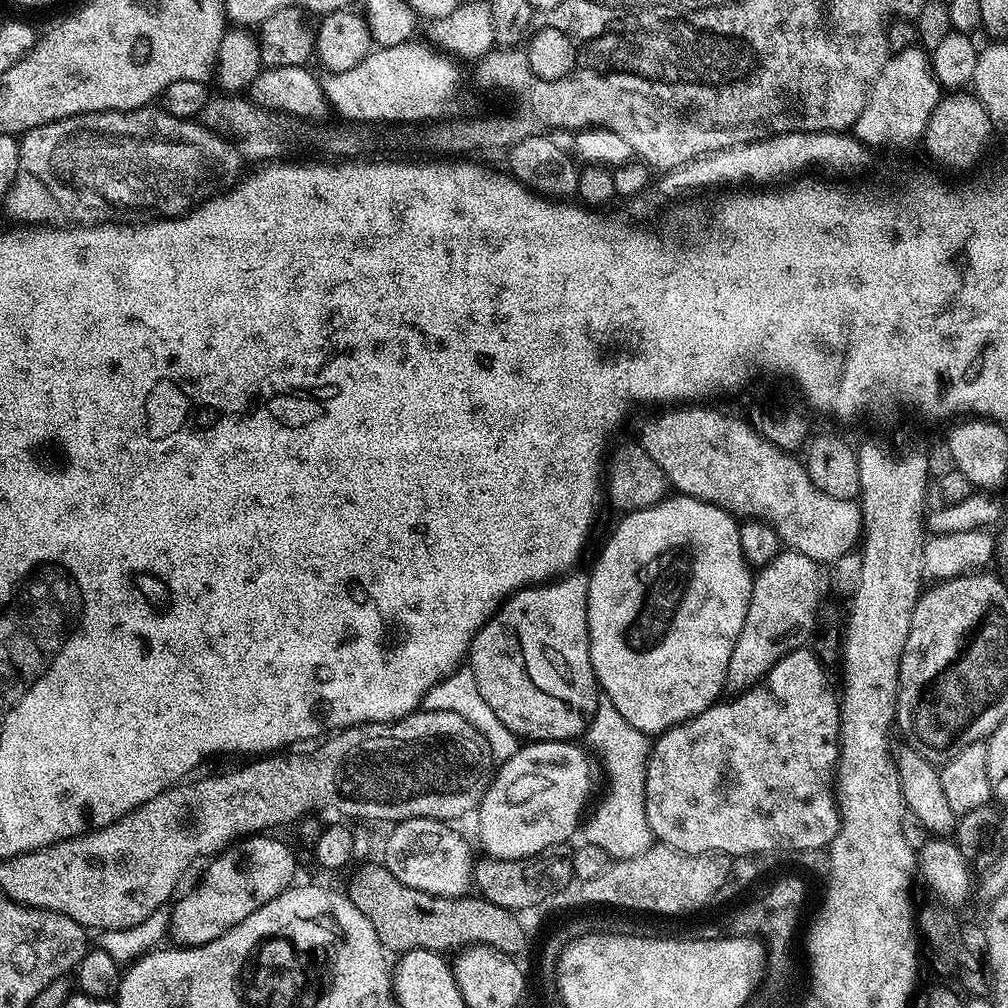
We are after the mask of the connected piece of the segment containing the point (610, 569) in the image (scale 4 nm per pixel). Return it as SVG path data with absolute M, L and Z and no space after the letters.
M679 494L669 495L654 506L643 508L637 512L629 512L624 520L612 532L612 537L604 544L600 557L596 560L592 572L588 576L588 641L590 642L590 662L596 675L599 691L614 707L618 714L634 726L634 730L642 730L649 734L665 732L675 724L686 722L698 714L702 714L711 704L717 703L725 691L730 666L730 654L734 654L734 642L738 642L738 634L742 630L742 622L746 622L746 610L752 597L753 569L744 557L740 524L737 517L726 508L696 497Z

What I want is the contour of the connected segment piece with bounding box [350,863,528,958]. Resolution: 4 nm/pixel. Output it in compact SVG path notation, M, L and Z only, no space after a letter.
M379 863L372 864L369 868L364 869L360 877L352 884L352 892L350 891L350 899L354 906L358 906L358 910L362 910L362 914L366 914L367 920L370 922L370 926L374 926L374 934L378 934L380 939L380 945L385 948L389 953L396 952L395 954L403 954L410 950L430 950L431 952L439 952L441 954L459 953L461 950L471 948L473 946L483 946L485 948L493 948L499 952L504 952L508 956L513 958L519 957L519 952L523 950L528 944L528 936L524 933L524 928L520 925L521 918L515 911L510 909L504 909L502 906L494 906L494 902L481 898L476 894L465 894L459 898L455 896L435 896L434 894L426 894L422 890L414 890L410 886L406 886L402 882L398 882L398 878L394 878L394 874L390 874L390 870L387 866L381 866Z

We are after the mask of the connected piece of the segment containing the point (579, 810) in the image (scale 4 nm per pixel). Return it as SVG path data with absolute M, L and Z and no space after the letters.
M567 740L528 742L495 769L474 816L480 844L488 856L521 860L547 853L555 844L566 843L575 832L577 835L585 815L584 803L592 792L592 764L578 745Z

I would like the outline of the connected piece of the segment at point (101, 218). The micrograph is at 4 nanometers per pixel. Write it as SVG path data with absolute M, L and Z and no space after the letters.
M145 106L135 108L133 112L91 112L81 116L71 116L43 124L23 133L20 142L20 169L16 175L11 191L3 197L2 204L8 207L8 212L16 220L25 220L28 226L55 226L66 228L69 226L91 226L93 224L116 224L127 226L141 226L151 224L156 220L174 220L178 216L187 216L193 208L199 208L207 200L232 191L241 183L240 171L246 166L246 160L223 136L207 128L203 122L195 119L174 117L160 106Z

